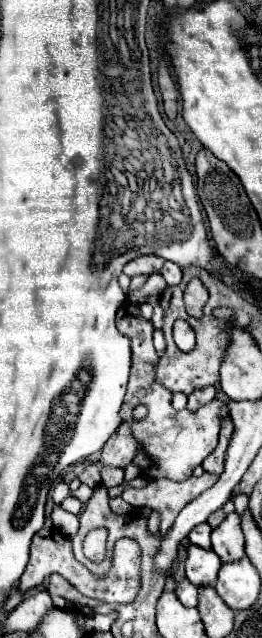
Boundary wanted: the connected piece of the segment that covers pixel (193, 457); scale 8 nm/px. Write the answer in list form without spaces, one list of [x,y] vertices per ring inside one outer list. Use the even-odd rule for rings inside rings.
[[[118,313],[118,319],[116,319],[116,327],[120,333],[124,333],[130,341],[132,341],[132,371],[130,371],[130,383],[128,383],[128,393],[124,397],[124,405],[120,409],[120,417],[124,423],[130,425],[130,431],[134,433],[134,439],[138,441],[140,449],[144,451],[144,455],[152,461],[152,471],[150,471],[150,477],[152,479],[172,479],[172,481],[186,481],[194,467],[198,467],[204,457],[208,457],[216,443],[218,443],[218,433],[220,433],[220,425],[222,425],[222,419],[228,417],[228,409],[226,409],[226,403],[218,401],[218,399],[212,399],[210,403],[202,405],[200,409],[196,411],[188,411],[188,409],[182,409],[182,411],[176,411],[172,407],[172,393],[168,389],[164,389],[158,381],[154,381],[154,367],[150,367],[150,361],[156,361],[156,351],[152,347],[152,323],[146,321],[144,317],[140,315],[130,315],[126,313],[122,319],[120,319],[120,313]],[[136,405],[146,405],[148,409],[148,415],[146,419],[140,419],[140,421],[134,421],[132,419],[132,411]]]

